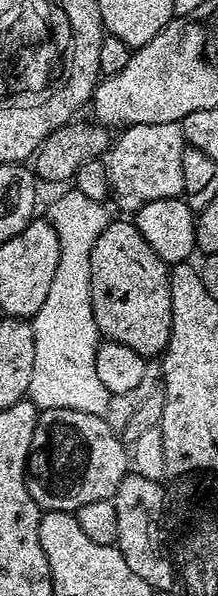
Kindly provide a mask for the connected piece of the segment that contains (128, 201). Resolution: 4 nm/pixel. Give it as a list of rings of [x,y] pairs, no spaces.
[[[178,122],[138,124],[121,129],[106,154],[106,169],[111,197],[124,210],[135,212],[150,200],[179,198],[184,193],[182,152],[186,143]]]

